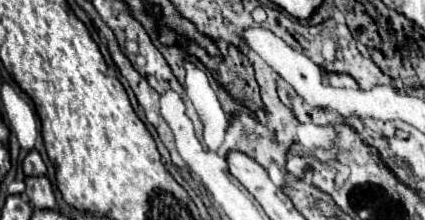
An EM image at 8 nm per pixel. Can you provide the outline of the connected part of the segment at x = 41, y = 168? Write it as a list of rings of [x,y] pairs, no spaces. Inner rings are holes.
[[[32,150],[24,158],[22,166],[24,166],[24,174],[26,176],[44,176],[46,174],[46,166],[44,166],[44,162],[42,162],[42,158],[40,158],[40,154],[36,150]]]

